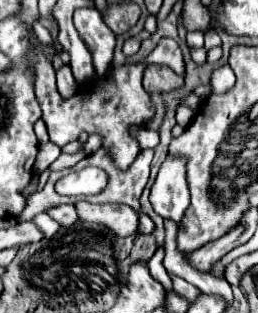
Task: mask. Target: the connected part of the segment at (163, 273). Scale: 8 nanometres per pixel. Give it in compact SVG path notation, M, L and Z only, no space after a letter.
M159 246L157 248L157 252L153 254L153 258L147 262L147 266L149 266L149 270L151 270L151 274L165 286L165 290L169 292L171 290L171 276L167 274L167 270L163 268L163 258L165 258L165 248L163 246Z

